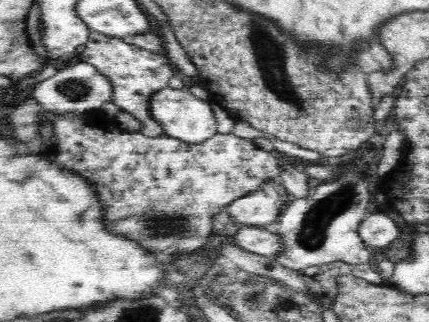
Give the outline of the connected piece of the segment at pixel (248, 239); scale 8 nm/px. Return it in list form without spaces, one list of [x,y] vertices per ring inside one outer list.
[[[245,226],[238,232],[234,244],[248,252],[274,257],[278,252],[284,252],[284,241],[276,232],[269,232],[264,227]]]

